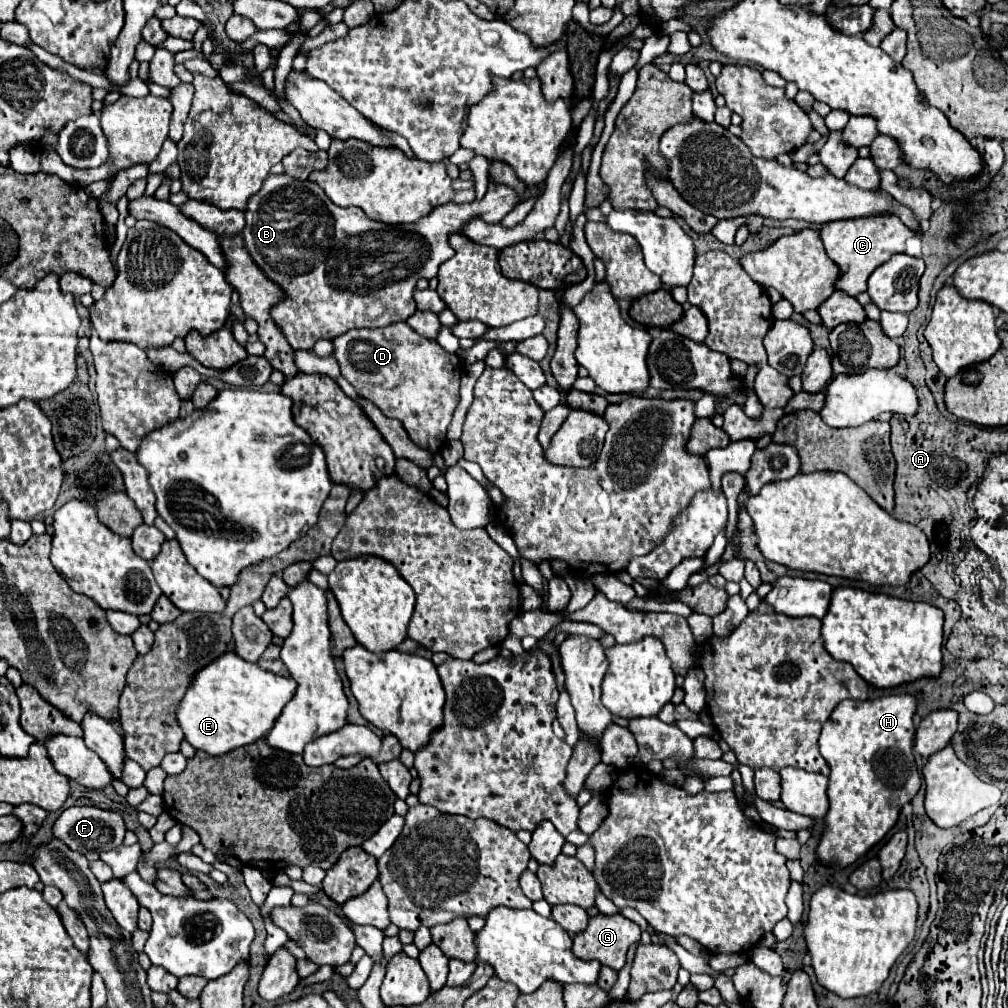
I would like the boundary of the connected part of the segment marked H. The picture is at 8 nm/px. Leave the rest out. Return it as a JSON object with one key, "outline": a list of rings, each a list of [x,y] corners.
{"outline":[[[888,695],[876,701],[842,701],[822,727],[820,753],[830,767],[828,783],[828,815],[824,819],[824,831],[816,847],[818,863],[826,867],[850,867],[856,859],[864,857],[876,843],[880,843],[886,833],[896,825],[900,809],[912,801],[920,789],[920,775],[912,755],[914,747],[914,723],[916,697],[912,695]]]}

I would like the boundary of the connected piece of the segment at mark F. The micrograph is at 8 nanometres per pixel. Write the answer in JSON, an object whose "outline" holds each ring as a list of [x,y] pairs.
{"outline":[[[68,807],[62,811],[58,821],[54,823],[54,835],[60,841],[64,841],[70,849],[76,849],[80,853],[112,851],[118,845],[122,845],[124,833],[126,833],[124,819],[114,811],[104,811],[98,807]]]}

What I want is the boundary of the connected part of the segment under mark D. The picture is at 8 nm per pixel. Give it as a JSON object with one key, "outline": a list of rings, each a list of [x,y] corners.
{"outline":[[[394,323],[382,329],[352,329],[334,339],[334,357],[340,365],[342,377],[350,381],[350,385],[380,407],[388,417],[398,419],[410,439],[430,453],[438,453],[446,441],[446,429],[452,421],[452,413],[460,401],[460,377],[464,371],[464,363],[456,353],[444,351],[436,341],[428,341],[418,335],[406,323]]]}

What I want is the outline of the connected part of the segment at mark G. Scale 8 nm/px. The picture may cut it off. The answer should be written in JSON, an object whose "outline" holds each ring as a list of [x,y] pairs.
{"outline":[[[596,915],[588,921],[586,931],[574,937],[572,953],[582,961],[600,961],[620,971],[626,965],[630,945],[640,941],[640,927],[622,915]]]}

